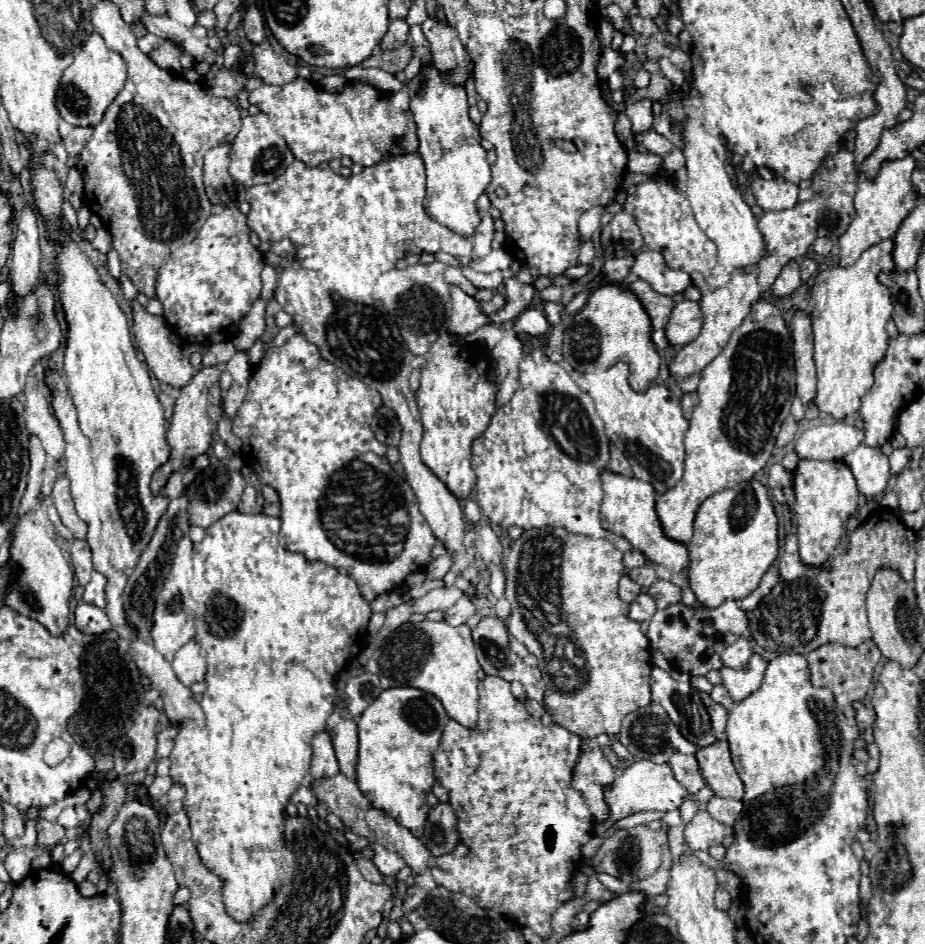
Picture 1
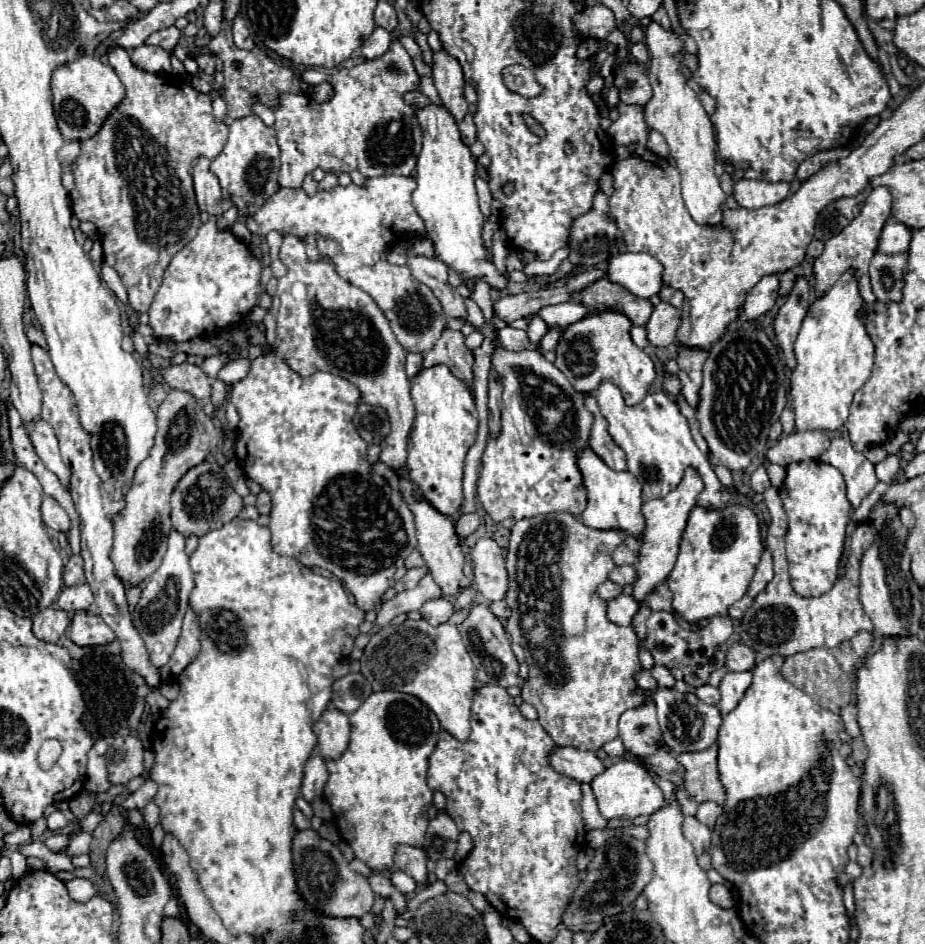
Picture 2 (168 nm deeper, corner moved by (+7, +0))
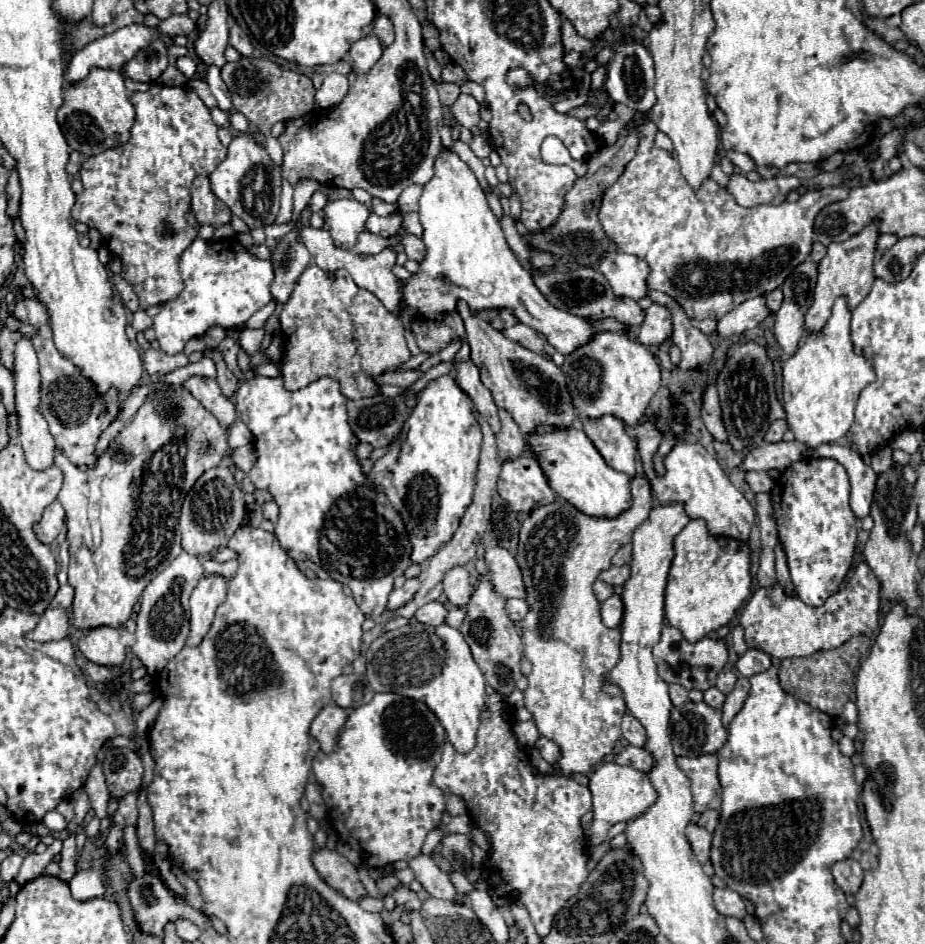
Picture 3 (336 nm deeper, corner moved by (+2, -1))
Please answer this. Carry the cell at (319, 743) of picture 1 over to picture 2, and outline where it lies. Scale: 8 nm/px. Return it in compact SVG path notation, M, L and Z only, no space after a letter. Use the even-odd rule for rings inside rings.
M313 754L305 764L305 776L303 776L303 784L301 784L303 798L307 802L321 798L327 778L329 778L329 770L327 770L325 760L319 754Z

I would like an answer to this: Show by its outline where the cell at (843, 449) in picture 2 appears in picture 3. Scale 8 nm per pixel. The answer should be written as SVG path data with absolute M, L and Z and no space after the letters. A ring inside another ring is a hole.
M838 443L820 445L816 449L816 455L832 457L846 467L850 483L852 483L850 507L858 519L864 519L866 515L870 515L870 503L872 503L872 495L874 495L874 487L876 487L876 477L878 477L872 471L872 467L868 467L854 449L850 449L846 445L838 445Z

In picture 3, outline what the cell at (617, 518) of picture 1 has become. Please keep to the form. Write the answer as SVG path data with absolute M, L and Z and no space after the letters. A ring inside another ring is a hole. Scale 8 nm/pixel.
M536 427L528 443L534 455L538 455L540 467L546 471L546 479L550 487L554 487L554 493L582 513L592 517L616 517L630 507L630 477L608 467L582 429L566 427L566 431L558 431L558 427Z

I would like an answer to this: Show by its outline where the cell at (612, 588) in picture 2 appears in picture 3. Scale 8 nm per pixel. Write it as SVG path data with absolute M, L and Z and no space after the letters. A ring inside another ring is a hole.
M596 581L592 589L594 589L594 595L598 597L598 601L606 601L606 599L614 593L612 585L608 585L608 583L604 583L604 581Z

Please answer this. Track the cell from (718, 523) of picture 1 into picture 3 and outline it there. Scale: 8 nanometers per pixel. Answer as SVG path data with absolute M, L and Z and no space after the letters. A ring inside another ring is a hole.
M694 519L674 537L674 559L664 603L666 623L678 627L678 631L686 635L686 641L696 643L730 623L738 609L750 599L750 585L750 547L730 537L714 537L702 519Z

